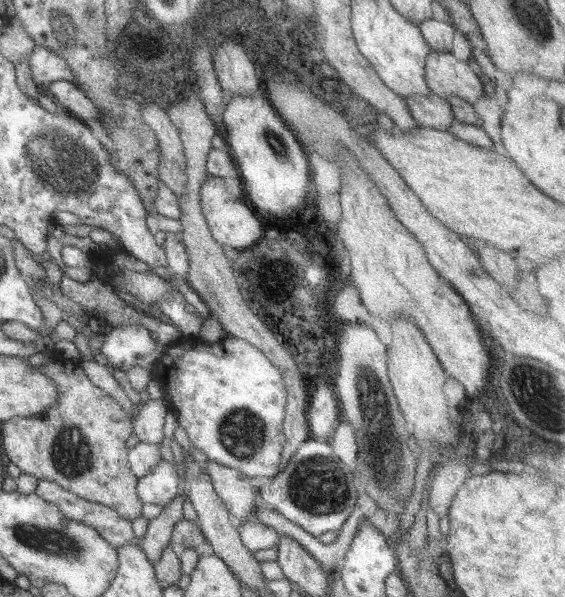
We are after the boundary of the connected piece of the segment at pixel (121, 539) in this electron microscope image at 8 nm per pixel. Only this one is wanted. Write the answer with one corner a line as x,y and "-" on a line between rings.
40,479
35,491
48,503
58,505
60,511
74,521
94,527
114,547
122,546
136,538
132,521
120,517
106,505
86,501
57,483

